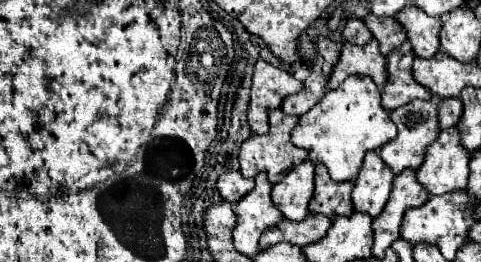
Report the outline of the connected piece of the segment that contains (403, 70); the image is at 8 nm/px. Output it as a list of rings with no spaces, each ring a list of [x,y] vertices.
[[[406,43],[398,45],[390,55],[386,55],[386,69],[388,79],[382,89],[382,107],[386,111],[396,109],[398,105],[406,105],[414,99],[430,99],[432,95],[422,85],[412,81],[412,61],[414,61],[412,47]]]

